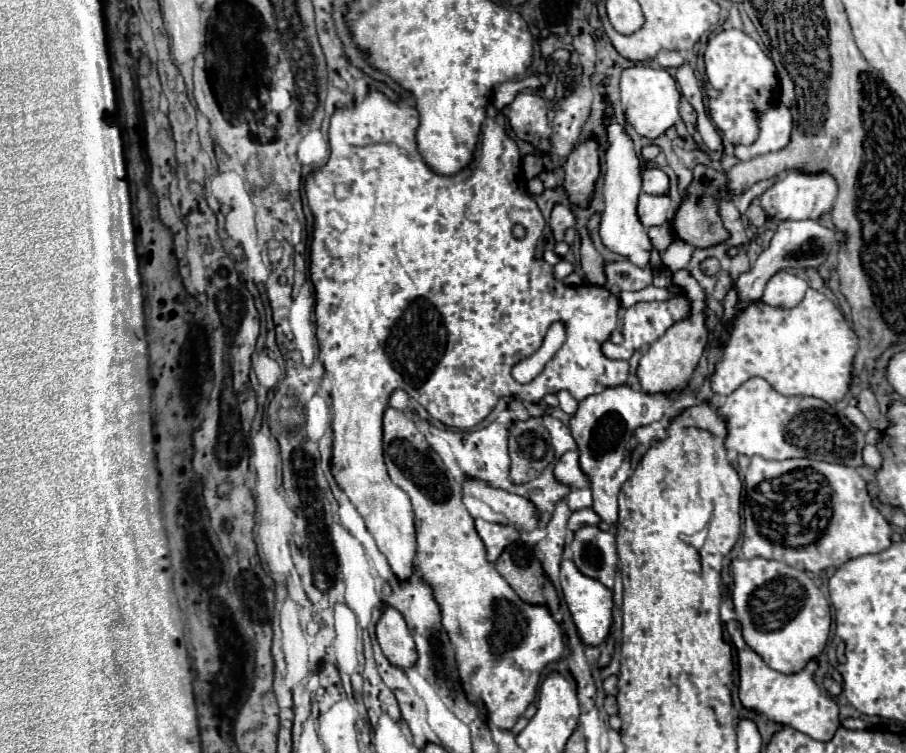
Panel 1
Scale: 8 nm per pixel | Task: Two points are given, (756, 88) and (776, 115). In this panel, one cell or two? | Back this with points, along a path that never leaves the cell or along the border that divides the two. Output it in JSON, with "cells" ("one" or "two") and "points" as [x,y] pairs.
{"cells":"two","points":[[736,146],[751,145],[758,138],[759,127],[757,122],[760,118],[760,115],[763,115],[773,104],[777,104],[778,101]]}

